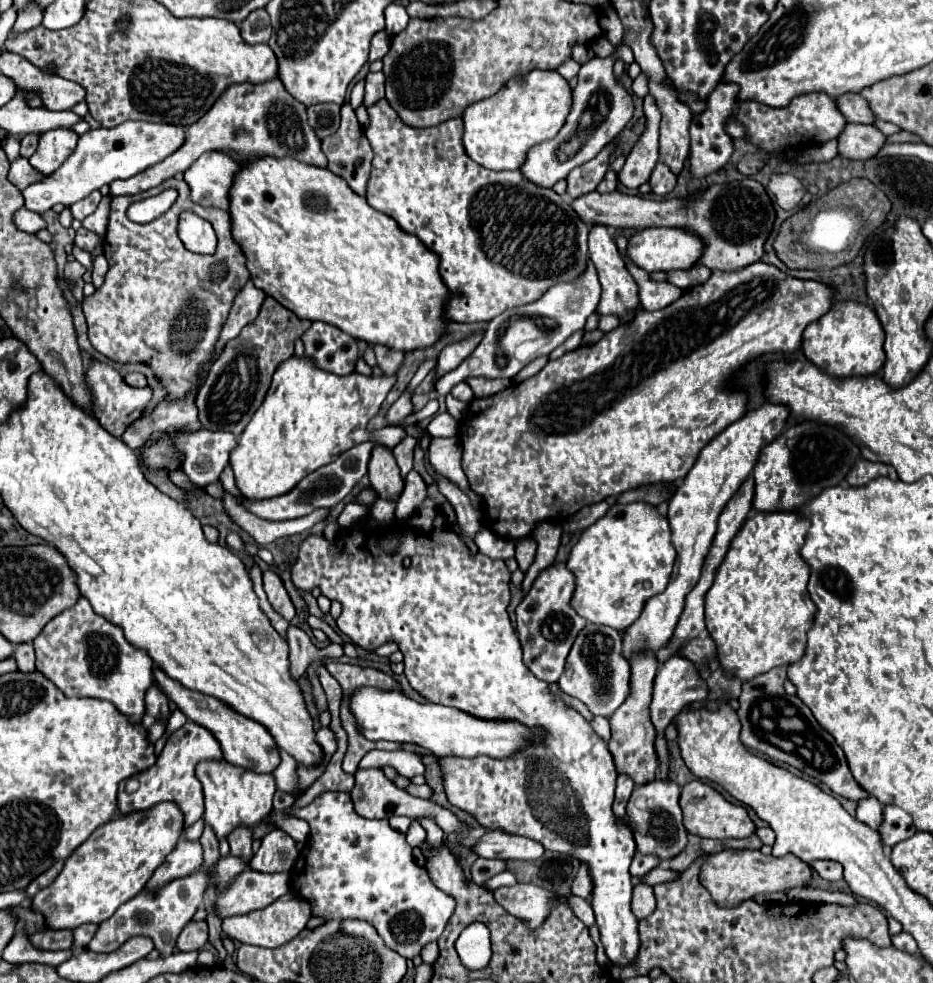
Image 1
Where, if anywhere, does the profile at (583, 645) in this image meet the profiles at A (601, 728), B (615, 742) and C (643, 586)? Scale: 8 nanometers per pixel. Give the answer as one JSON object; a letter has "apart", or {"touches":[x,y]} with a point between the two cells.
{"A":{"touches":[602,715]},"B":{"touches":[629,692]},"C":{"touches":[605,625]}}

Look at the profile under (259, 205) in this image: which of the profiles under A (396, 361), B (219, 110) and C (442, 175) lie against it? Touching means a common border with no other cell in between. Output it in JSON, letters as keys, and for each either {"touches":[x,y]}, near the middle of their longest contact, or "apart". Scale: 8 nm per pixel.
{"A":{"touches":[389,347]},"B":{"touches":[286,157]},"C":{"touches":[425,245]}}

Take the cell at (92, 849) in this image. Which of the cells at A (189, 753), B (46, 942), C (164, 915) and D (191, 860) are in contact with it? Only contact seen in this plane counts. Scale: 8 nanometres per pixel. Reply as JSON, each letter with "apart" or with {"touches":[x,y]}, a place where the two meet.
{"A":{"touches":[158,803]},"B":{"touches":[60,929]},"C":{"touches":[120,906]},"D":{"touches":[162,863]}}

